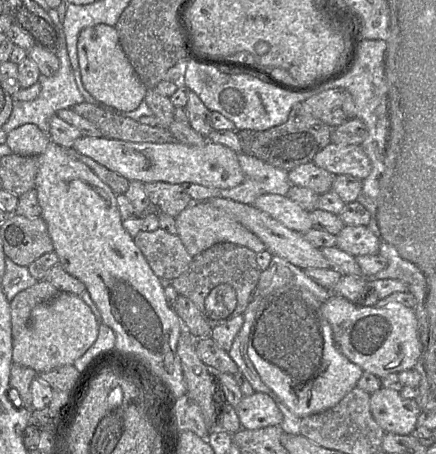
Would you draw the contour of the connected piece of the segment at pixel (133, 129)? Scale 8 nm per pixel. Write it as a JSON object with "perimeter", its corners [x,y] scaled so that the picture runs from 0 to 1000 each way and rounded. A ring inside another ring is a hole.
{"perimeter":[[[200,225],[174,229],[158,240],[220,275],[239,304],[312,315],[404,313],[385,282],[330,275],[305,262],[245,247]]]}

